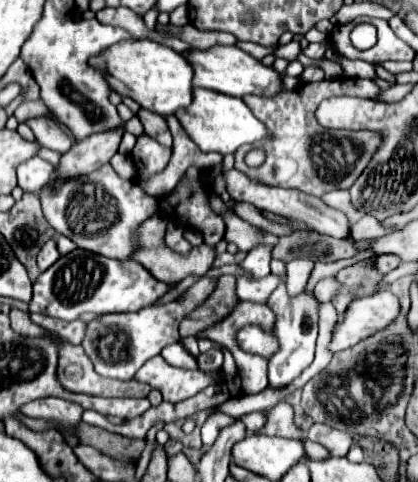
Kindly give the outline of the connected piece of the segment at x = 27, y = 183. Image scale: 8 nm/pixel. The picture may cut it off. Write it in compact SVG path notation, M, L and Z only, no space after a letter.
M33 157L25 163L21 163L17 169L19 187L27 193L39 193L51 181L53 171L55 171L55 167L51 163L47 163L41 157Z

